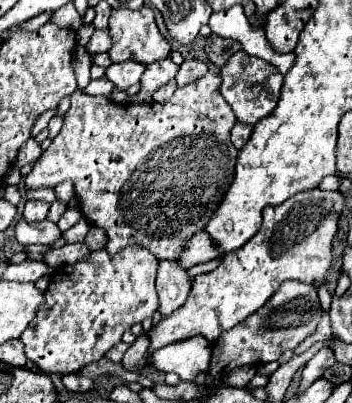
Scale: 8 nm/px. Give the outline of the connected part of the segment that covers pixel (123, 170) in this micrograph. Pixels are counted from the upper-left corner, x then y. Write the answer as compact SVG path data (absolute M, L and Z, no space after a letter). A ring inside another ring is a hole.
M206 73L202 79L178 87L170 101L152 105L114 103L106 97L92 97L76 89L70 95L70 109L64 115L60 133L26 175L26 191L52 187L70 179L86 221L106 231L106 251L110 255L130 245L140 245L150 251L172 251L172 259L176 259L176 255L186 249L188 239L202 231L212 219L234 179L238 149L230 141L230 131L238 119L222 97L220 85L220 75Z

